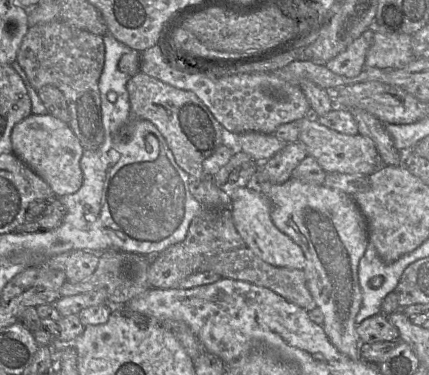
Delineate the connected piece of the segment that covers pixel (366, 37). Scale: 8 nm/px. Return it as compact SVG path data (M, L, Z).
M374 28L366 30L345 51L326 63L331 72L348 78L358 76L365 67L367 52L372 44Z

